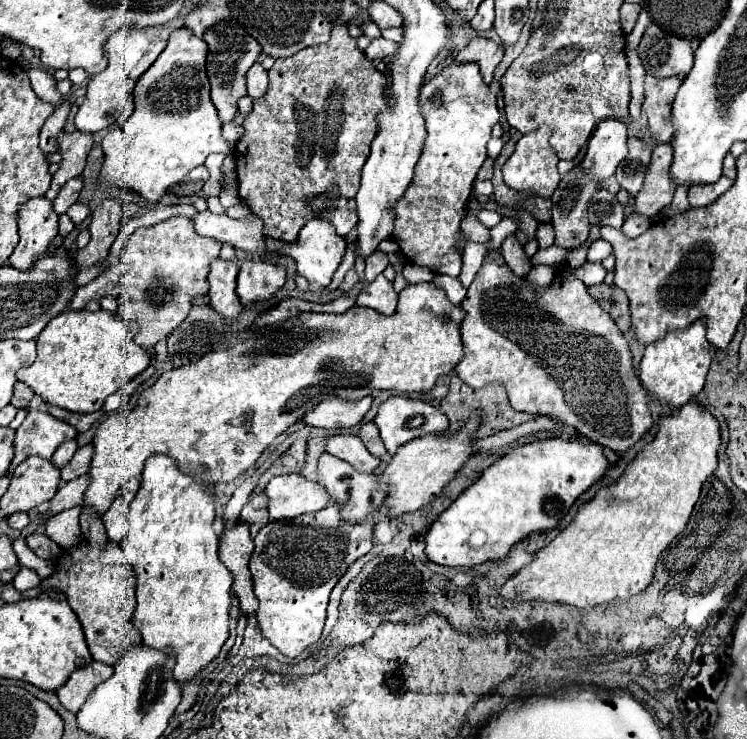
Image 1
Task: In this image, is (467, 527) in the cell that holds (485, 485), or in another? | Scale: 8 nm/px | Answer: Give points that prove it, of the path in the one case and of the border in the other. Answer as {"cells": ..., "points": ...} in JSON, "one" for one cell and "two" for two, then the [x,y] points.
{"cells":"one","points":[[482,507]]}

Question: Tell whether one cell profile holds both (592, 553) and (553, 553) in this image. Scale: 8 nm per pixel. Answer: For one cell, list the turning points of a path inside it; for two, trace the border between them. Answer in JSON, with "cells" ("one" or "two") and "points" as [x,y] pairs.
{"cells":"one","points":[[572,564]]}

